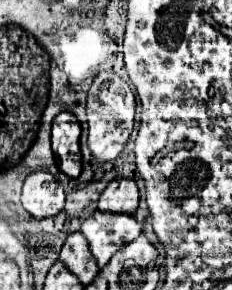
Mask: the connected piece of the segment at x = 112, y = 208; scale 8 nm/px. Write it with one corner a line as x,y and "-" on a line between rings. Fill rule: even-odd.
130,178
112,180
98,200
102,212
124,212
134,214
138,208
138,186

